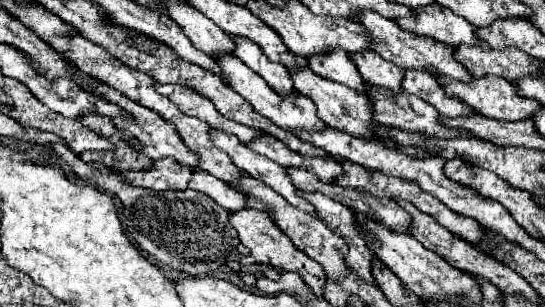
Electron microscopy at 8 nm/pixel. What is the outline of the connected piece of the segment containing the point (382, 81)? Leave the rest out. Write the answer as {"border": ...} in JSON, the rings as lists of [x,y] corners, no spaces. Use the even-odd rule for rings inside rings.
{"border":[[[370,50],[360,56],[354,54],[352,60],[358,62],[358,70],[370,88],[384,88],[392,94],[398,94],[402,90],[402,74],[406,72],[404,68],[396,66],[394,62],[386,62],[382,56]]]}

